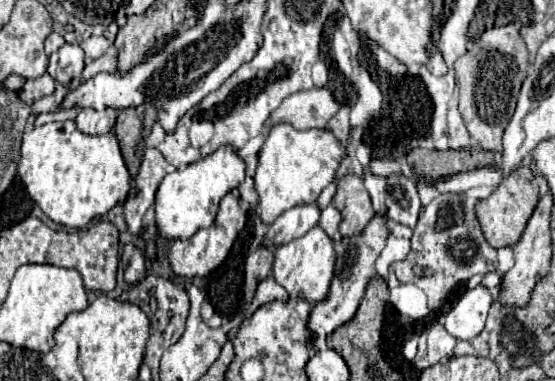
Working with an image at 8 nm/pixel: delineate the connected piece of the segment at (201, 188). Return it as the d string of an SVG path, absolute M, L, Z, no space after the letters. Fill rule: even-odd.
M230 144L220 146L216 152L198 162L188 164L184 170L168 174L156 192L156 226L166 240L190 238L196 230L208 228L216 216L220 200L244 180L244 160Z

